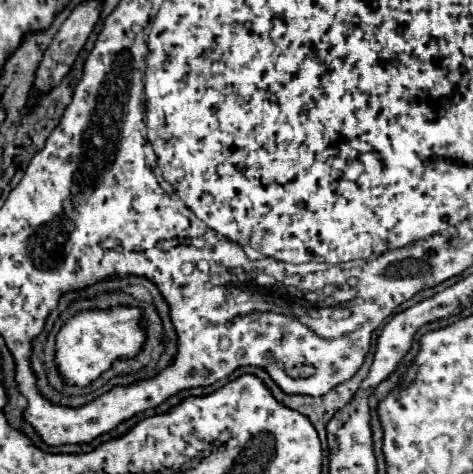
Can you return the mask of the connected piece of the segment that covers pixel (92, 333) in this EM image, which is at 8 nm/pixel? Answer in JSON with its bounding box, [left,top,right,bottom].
[55,306,147,388]

